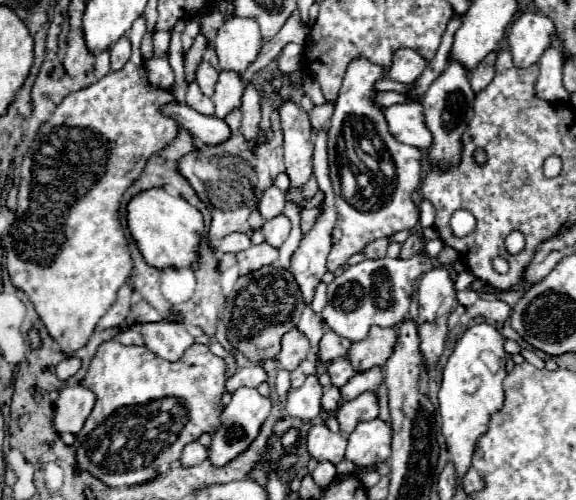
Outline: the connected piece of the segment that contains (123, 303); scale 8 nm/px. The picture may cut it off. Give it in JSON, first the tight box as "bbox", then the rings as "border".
{"bbox":[98,284,134,328],"border":[[[124,284],[124,286],[118,290],[116,302],[114,302],[112,308],[102,316],[102,320],[100,320],[100,324],[98,324],[100,328],[112,328],[112,326],[118,326],[118,324],[122,324],[122,322],[128,318],[130,308],[132,308],[132,302],[130,302],[132,292],[134,292],[134,288],[132,288],[130,284]]]}

